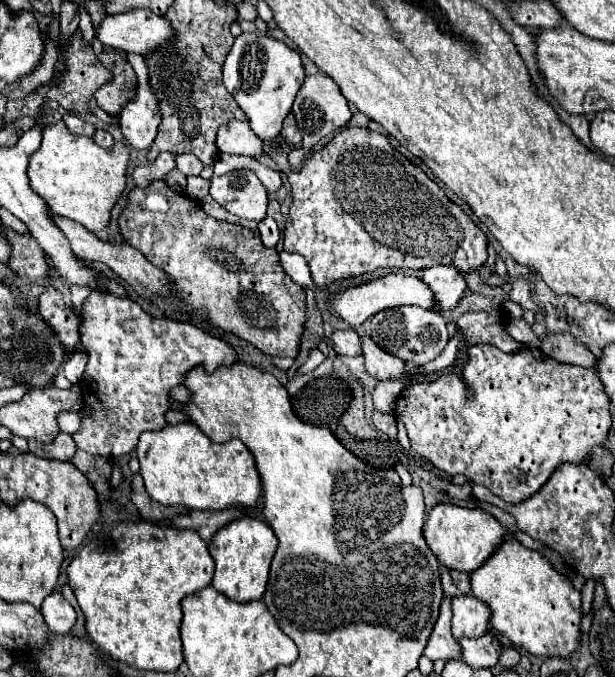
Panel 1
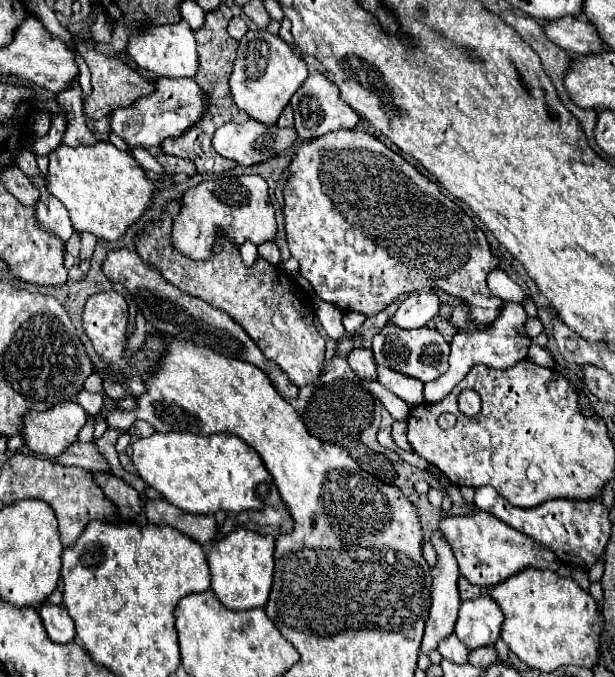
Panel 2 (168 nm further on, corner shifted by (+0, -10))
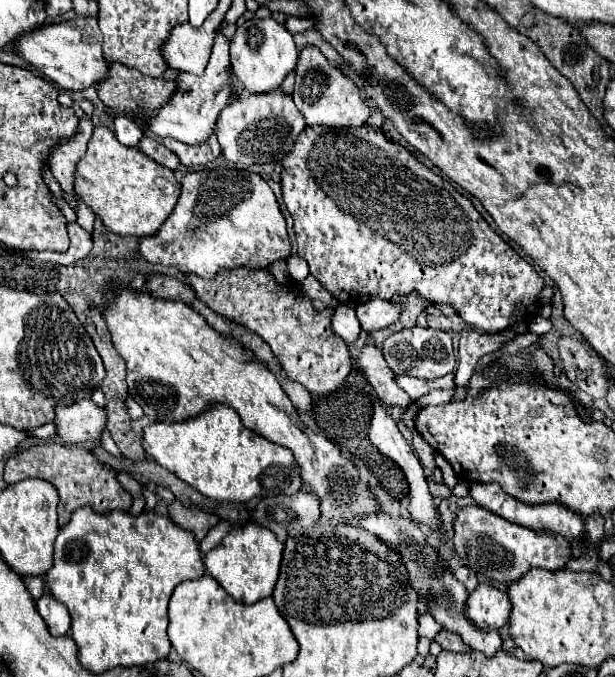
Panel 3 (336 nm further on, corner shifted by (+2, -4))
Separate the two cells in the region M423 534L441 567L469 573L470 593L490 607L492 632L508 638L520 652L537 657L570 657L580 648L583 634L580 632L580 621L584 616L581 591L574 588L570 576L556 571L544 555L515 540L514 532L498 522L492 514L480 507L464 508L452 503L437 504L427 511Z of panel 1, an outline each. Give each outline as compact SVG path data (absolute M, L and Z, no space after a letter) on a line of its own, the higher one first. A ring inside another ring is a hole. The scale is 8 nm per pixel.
M452 503L437 504L432 510L427 511L423 534L441 567L465 573L480 568L505 539L514 538L512 530L503 526L492 514L488 514L480 507L464 508Z
M509 537L485 564L469 573L469 576L470 593L490 607L492 632L508 638L520 652L543 658L570 657L580 648L583 634L580 632L580 621L584 616L581 591L574 588L570 576L556 571L551 562L537 550L523 546L515 538Z

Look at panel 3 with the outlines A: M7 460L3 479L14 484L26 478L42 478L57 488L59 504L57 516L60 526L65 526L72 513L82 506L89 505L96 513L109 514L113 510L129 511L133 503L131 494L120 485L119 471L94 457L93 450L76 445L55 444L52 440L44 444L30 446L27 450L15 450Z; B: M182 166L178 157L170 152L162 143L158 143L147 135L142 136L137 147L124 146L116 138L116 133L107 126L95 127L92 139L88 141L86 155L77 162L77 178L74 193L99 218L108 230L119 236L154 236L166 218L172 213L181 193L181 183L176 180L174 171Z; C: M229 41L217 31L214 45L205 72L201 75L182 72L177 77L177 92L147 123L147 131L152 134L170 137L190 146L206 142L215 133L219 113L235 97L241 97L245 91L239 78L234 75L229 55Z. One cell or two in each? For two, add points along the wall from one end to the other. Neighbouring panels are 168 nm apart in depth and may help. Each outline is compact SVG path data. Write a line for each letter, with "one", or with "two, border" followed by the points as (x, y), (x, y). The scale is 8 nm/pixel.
A: one
B: two, border (137, 148), (155, 160), (173, 171)
C: one

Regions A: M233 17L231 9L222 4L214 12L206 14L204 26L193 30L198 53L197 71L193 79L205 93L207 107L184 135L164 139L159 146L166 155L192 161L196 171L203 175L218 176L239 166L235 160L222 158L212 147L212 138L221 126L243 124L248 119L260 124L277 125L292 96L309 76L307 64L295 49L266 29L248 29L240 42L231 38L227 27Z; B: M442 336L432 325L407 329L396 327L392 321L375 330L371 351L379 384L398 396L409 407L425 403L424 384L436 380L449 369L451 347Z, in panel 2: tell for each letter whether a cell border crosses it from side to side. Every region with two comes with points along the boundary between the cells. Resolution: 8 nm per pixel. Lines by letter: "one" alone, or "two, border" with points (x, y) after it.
A: two, border (240, 42), (235, 49), (228, 85), (231, 99), (250, 118)
B: two, border (375, 365), (390, 367), (413, 378), (420, 379), (424, 383)

